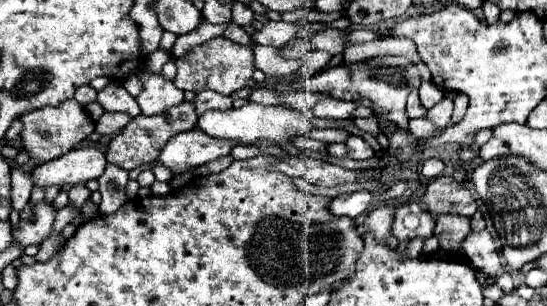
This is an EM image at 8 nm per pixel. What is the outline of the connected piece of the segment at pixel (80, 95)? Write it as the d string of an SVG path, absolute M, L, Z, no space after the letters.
M79 86L77 92L75 92L75 100L81 104L81 106L87 106L91 102L97 100L97 92L91 88L91 86Z

